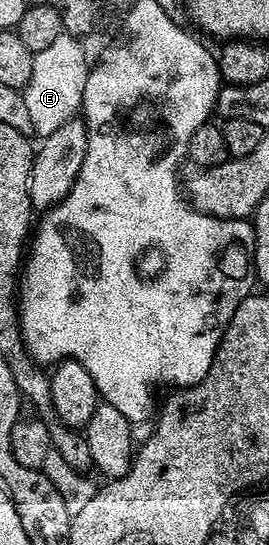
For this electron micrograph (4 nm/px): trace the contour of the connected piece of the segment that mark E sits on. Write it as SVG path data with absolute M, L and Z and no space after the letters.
M65 32L47 48L34 54L33 73L29 84L21 92L21 98L25 114L38 135L36 137L44 138L57 132L65 123L72 121L82 107L91 64L87 62L87 54L80 42L78 37Z

